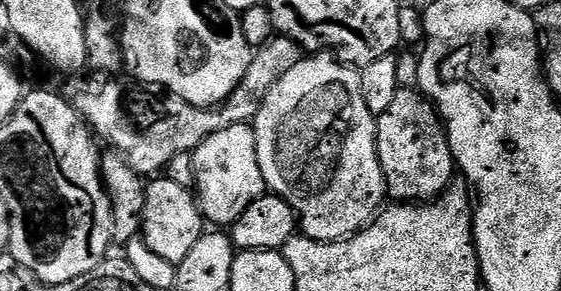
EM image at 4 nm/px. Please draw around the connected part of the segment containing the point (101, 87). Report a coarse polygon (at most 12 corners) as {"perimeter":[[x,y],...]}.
{"perimeter":[[280,33],[224,103],[152,99],[113,77],[63,94],[138,175],[164,172],[211,133],[252,124],[303,52]]}

